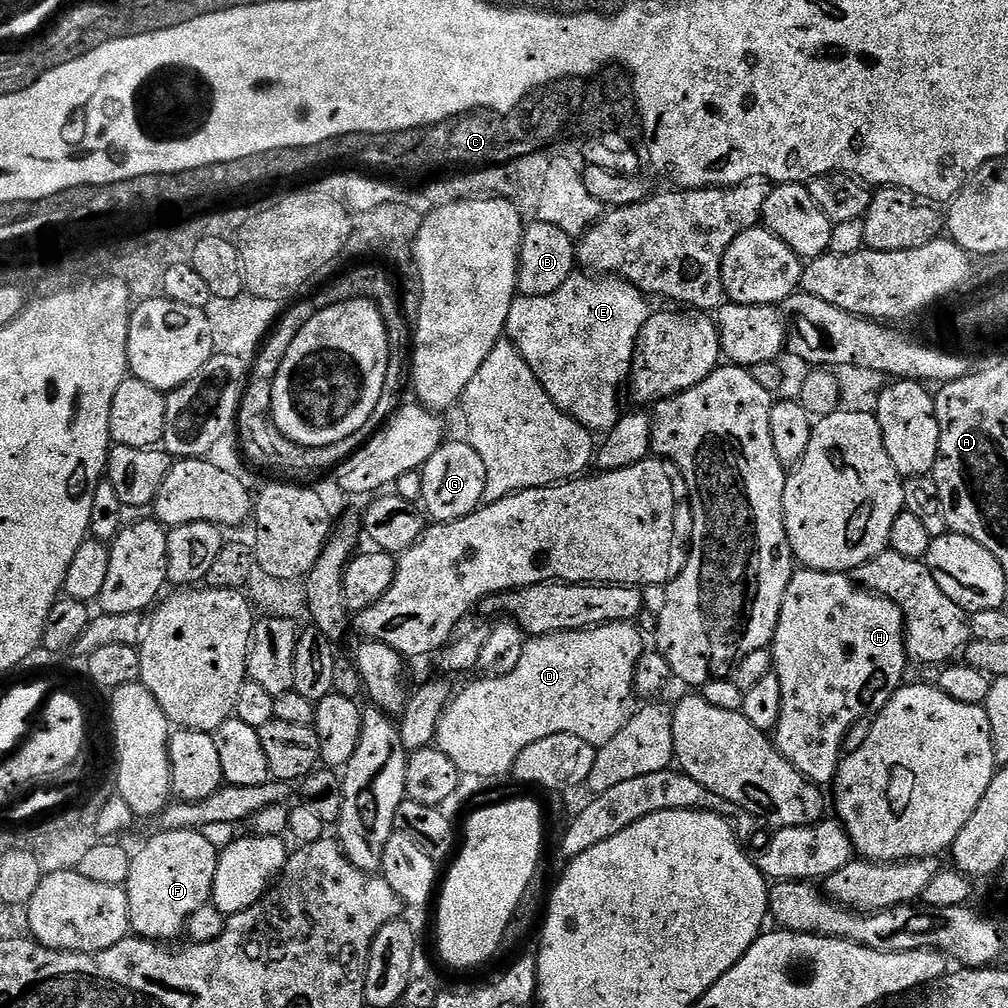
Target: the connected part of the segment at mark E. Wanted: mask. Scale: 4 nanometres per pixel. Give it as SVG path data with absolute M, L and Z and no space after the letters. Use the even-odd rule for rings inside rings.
M573 274L554 294L549 296L517 295L510 306L507 339L526 358L538 382L567 416L574 418L593 434L607 434L619 422L620 391L625 391L636 362L640 331L650 315L649 297L639 288L619 278L597 278L592 274Z

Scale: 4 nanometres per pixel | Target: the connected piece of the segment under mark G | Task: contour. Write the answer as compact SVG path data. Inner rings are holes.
M466 440L447 441L431 456L422 469L424 475L425 507L430 508L429 517L435 523L449 524L460 521L476 512L485 501L484 494L488 485L486 464L482 456Z

